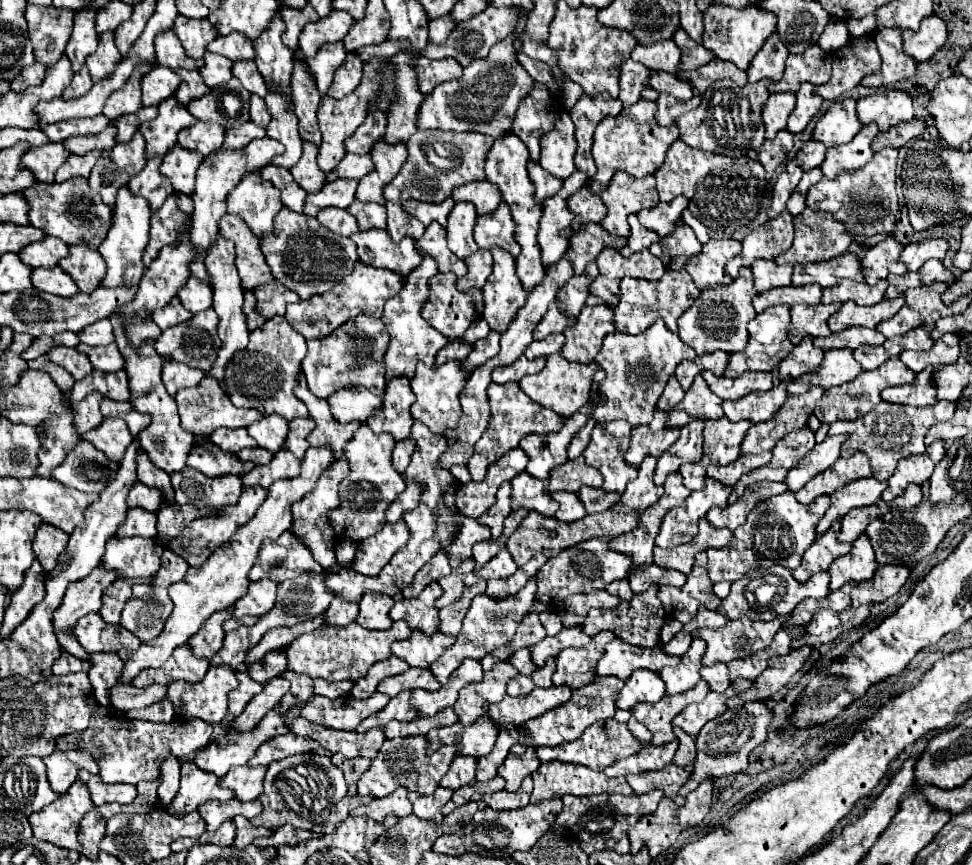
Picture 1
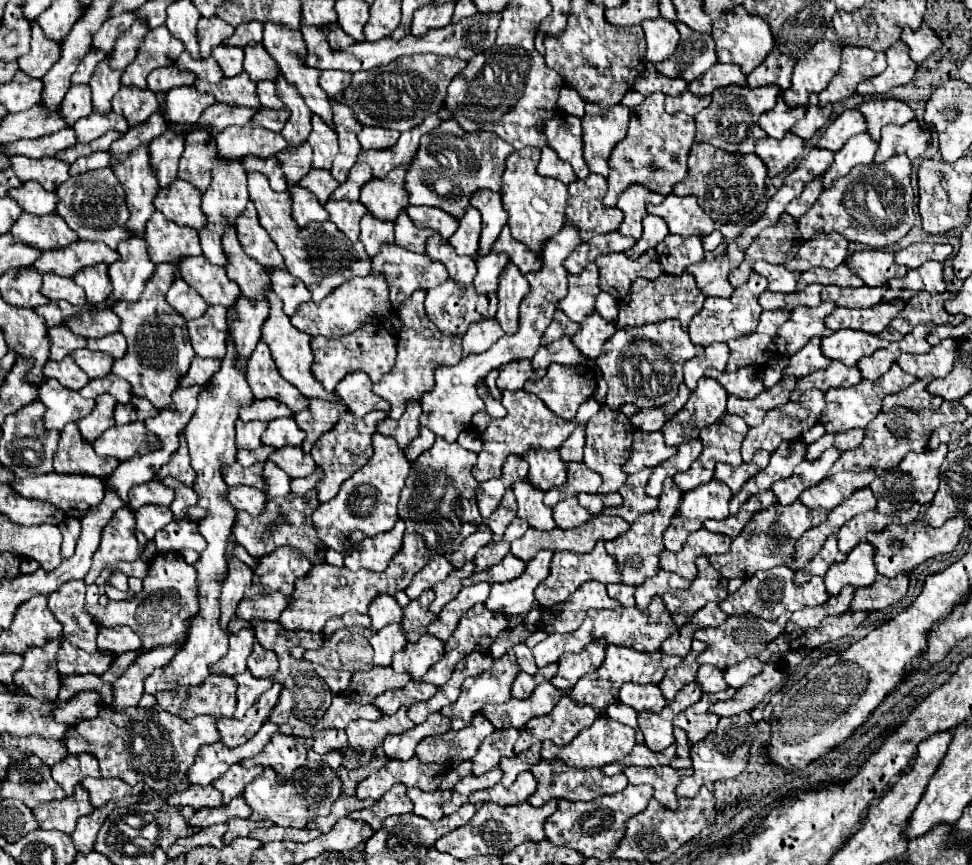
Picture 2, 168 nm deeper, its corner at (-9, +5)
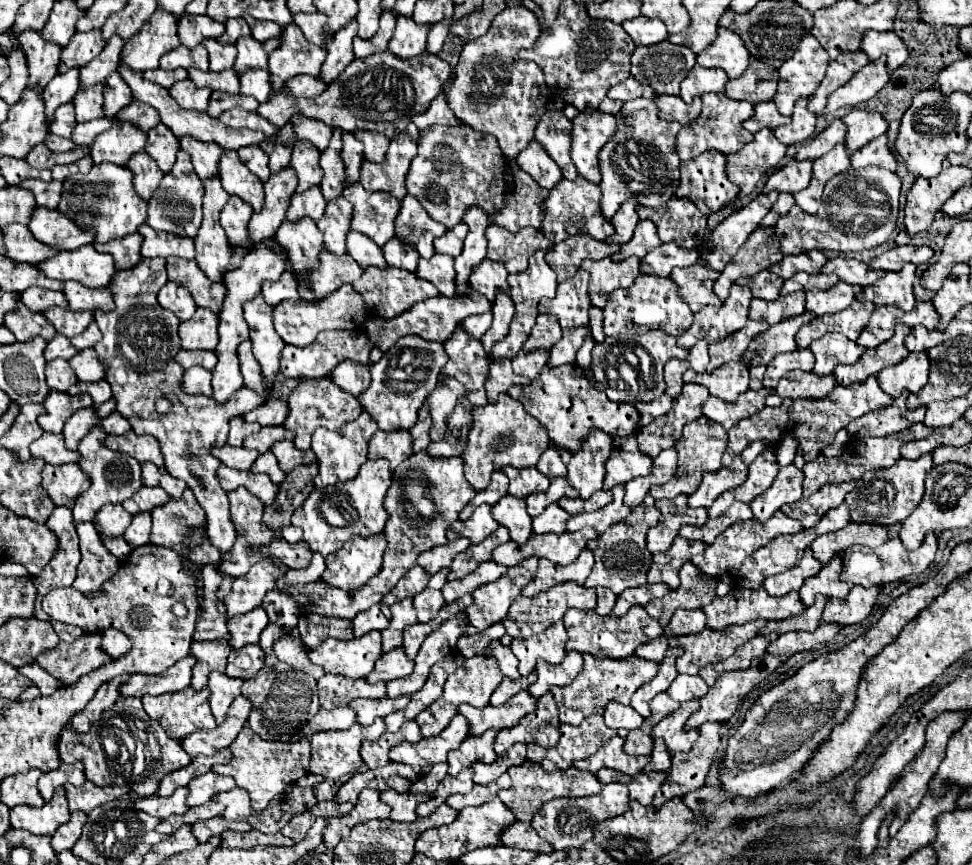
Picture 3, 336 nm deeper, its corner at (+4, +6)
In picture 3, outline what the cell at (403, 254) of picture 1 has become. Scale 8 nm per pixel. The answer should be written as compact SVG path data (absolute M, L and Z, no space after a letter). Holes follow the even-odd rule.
M370 268L352 286L354 286L354 290L358 290L358 294L362 294L364 302L366 302L366 310L372 316L382 316L386 320L396 318L398 314L410 310L414 304L418 304L426 298L438 296L438 290L434 288L434 284L420 280L416 274L412 274L408 270L398 270L398 268L386 268L386 270Z

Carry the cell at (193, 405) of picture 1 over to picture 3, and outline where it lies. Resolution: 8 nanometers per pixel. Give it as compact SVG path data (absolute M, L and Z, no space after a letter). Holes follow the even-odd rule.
M270 396L266 404L244 416L246 422L258 422L260 426L282 426L288 416L288 402L276 396Z

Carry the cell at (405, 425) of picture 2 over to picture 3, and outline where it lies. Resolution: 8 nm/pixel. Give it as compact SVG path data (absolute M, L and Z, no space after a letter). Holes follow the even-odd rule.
M378 430L372 436L370 448L368 448L368 458L370 460L386 458L390 462L392 472L400 462L410 458L410 454L414 454L414 450L412 450L412 436L408 430L394 430L390 434Z

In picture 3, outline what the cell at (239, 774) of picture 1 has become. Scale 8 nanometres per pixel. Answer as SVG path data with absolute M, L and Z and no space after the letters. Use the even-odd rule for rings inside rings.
M206 772L206 774L190 780L186 788L188 788L186 806L200 806L200 804L208 802L216 792L232 790L234 780L228 776L218 776L214 772Z

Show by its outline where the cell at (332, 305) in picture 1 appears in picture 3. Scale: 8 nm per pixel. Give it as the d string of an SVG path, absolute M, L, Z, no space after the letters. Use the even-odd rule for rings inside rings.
M342 286L334 294L326 296L322 302L306 302L306 300L286 300L274 306L274 326L286 344L292 346L308 346L316 340L316 334L322 330L352 330L354 326L362 326L366 320L366 304L362 296L352 290L352 286Z

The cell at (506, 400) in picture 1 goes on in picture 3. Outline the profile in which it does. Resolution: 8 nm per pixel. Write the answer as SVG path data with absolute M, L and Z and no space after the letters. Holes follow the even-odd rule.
M502 394L502 398L498 398L496 404L486 404L474 410L474 426L468 436L468 446L460 458L464 460L466 480L474 486L474 490L484 490L490 484L490 476L494 470L502 470L504 466L536 466L540 454L548 446L550 440L542 424L530 414L526 414L520 402L512 400L508 394Z

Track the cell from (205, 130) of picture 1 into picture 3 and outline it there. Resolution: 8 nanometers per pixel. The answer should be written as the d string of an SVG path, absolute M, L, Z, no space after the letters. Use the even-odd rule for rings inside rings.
M214 90L212 98L210 98L210 106L208 106L208 116L218 118L224 110L230 110L234 106L242 106L246 110L256 110L258 102L254 102L254 98L246 98L244 94L230 96L230 94L222 94L220 90Z

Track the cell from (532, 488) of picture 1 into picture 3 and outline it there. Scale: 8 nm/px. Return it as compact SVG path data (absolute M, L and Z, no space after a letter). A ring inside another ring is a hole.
M510 494L500 498L500 502L492 508L492 518L508 528L510 540L516 544L526 544L526 540L532 536L532 518L526 512L526 502L518 500Z

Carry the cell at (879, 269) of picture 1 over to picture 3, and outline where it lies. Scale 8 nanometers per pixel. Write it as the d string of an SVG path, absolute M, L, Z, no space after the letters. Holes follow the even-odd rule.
M832 258L822 266L822 272L834 272L846 284L861 287L872 286L884 274L882 270L870 270L864 262L850 258Z

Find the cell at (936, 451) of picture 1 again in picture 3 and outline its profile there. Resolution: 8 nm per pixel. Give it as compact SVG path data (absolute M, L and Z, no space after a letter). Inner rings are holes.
M924 454L918 460L904 460L900 458L892 468L884 470L870 470L858 482L856 488L846 494L846 504L852 522L866 522L866 524L880 524L880 526L894 526L900 524L906 516L912 514L914 506L924 496L924 480L928 470L932 468L932 454Z

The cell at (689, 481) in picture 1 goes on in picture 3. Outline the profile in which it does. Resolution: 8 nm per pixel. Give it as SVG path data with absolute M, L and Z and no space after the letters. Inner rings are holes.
M700 418L700 420L694 420L690 422L684 430L682 430L682 436L680 440L676 442L676 452L678 452L678 466L676 466L676 476L666 482L664 486L654 486L650 490L650 496L660 500L660 498L676 498L678 494L694 494L694 490L700 486L700 480L702 480L702 474L704 472L716 472L720 466L722 466L722 454L726 450L726 442L728 442L728 436L726 436L726 430L722 426L718 426L716 422L710 422L706 418Z

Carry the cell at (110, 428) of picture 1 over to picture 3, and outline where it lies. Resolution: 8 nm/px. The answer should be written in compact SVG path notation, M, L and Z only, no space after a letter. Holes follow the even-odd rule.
M128 432L124 436L108 436L104 444L112 450L134 456L138 462L152 462L156 466L164 466L164 458L154 436L136 436L134 432Z

